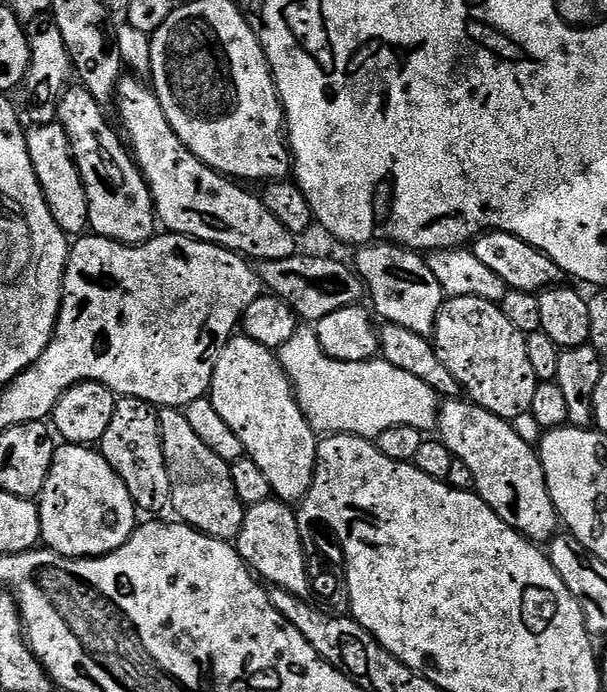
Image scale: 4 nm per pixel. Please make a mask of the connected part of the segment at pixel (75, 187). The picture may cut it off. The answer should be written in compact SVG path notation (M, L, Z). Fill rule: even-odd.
M59 122L38 124L29 127L26 135L30 162L34 166L38 186L42 186L46 206L50 206L50 214L54 214L54 222L58 222L58 226L69 237L79 237L88 228L88 199L86 198L86 186L82 186L78 166L72 157L72 147L70 138L66 138L66 130Z

